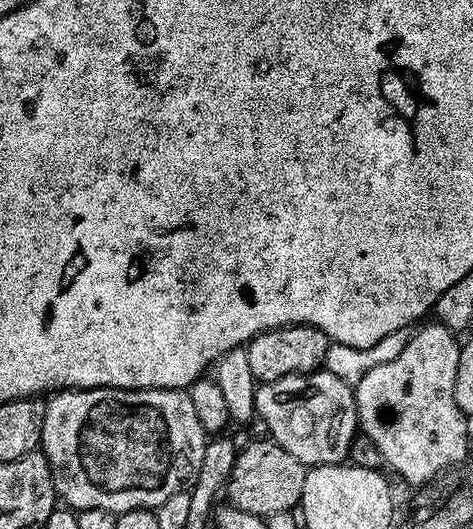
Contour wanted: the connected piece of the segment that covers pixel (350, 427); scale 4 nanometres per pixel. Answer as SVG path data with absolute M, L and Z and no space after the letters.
M324 368L314 374L296 374L285 376L283 380L260 383L255 404L257 405L256 417L259 422L261 418L262 424L269 429L268 437L295 456L295 459L301 461L307 468L344 463L348 459L354 438L359 434L357 396L354 387L339 380L339 376L331 376L331 372Z

